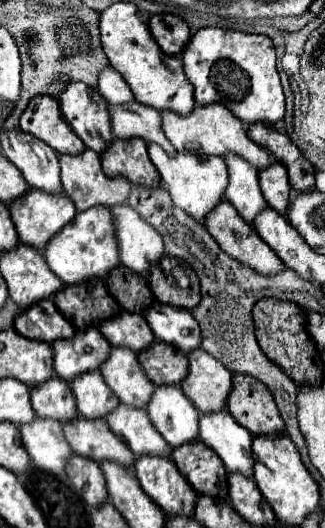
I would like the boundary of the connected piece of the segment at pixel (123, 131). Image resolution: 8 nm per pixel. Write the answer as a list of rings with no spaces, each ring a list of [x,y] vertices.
[[[133,101],[131,105],[119,105],[109,107],[111,109],[111,127],[115,129],[115,139],[131,141],[135,137],[157,143],[165,149],[169,157],[175,157],[173,145],[167,141],[163,129],[161,129],[161,113],[155,109],[147,109],[145,105],[139,105]]]

